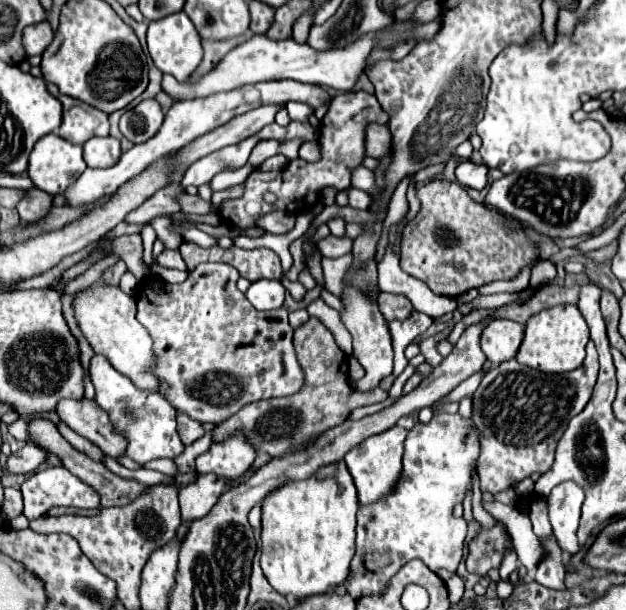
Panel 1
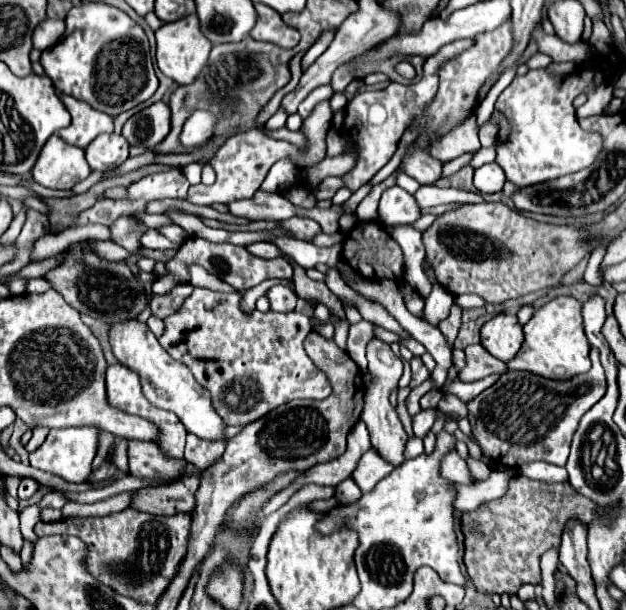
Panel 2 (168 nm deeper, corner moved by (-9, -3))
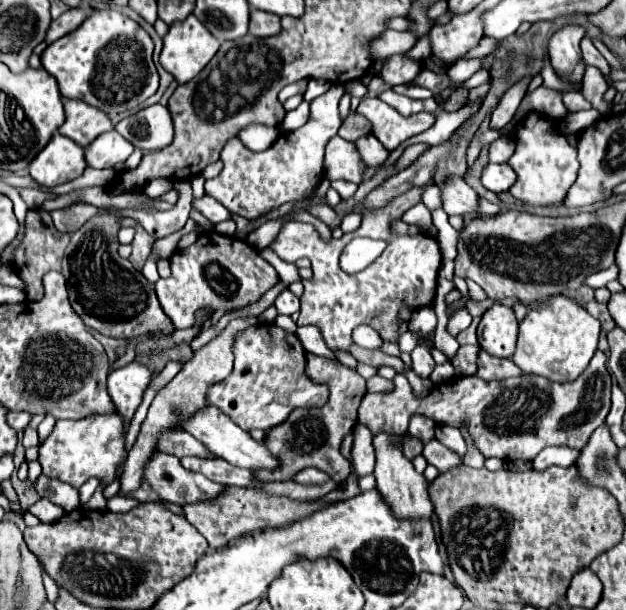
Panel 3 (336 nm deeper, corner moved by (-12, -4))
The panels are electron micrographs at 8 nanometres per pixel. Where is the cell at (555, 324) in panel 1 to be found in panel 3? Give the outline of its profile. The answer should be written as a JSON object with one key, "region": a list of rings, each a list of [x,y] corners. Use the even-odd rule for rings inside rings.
{"region":[[[556,295],[544,301],[540,307],[528,311],[520,323],[518,347],[512,361],[522,369],[522,373],[536,373],[558,383],[574,381],[588,367],[598,347],[598,337],[600,321],[576,301],[564,295]]]}

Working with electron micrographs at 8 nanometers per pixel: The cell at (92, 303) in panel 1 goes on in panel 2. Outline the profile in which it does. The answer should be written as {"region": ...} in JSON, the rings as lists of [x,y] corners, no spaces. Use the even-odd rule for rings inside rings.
{"region":[[[137,320],[113,324],[111,326],[111,346],[113,346],[115,358],[141,376],[143,394],[153,406],[177,414],[177,418],[183,422],[189,434],[195,434],[201,440],[219,440],[227,444],[225,422],[221,422],[221,416],[217,416],[217,412],[213,410],[209,392],[201,384],[195,382],[191,370],[185,364],[165,354],[163,346],[157,342],[157,338],[147,328],[147,324],[137,322]]]}

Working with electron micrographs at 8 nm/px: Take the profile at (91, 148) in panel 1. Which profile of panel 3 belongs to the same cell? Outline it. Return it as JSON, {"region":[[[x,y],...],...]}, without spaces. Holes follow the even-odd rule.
{"region":[[[108,131],[100,135],[92,147],[86,147],[86,163],[94,169],[108,169],[116,163],[124,163],[132,151],[134,147],[130,141],[116,131]]]}

